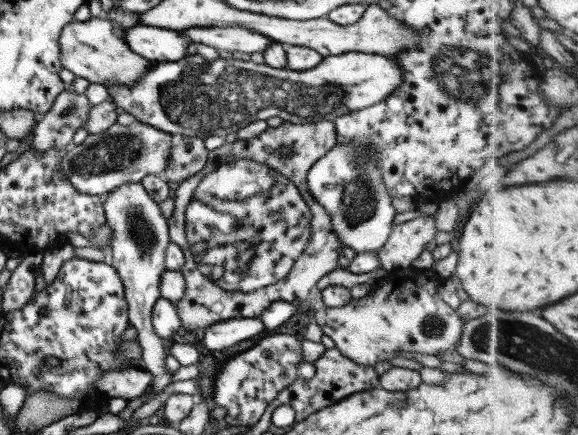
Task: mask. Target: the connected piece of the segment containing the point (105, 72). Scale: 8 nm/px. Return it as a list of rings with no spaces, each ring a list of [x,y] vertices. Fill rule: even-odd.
[[[93,17],[85,22],[69,22],[59,32],[59,61],[61,68],[71,71],[77,78],[104,86],[119,84],[133,86],[151,68],[155,61],[147,60],[131,51],[125,43],[126,28],[107,19]]]

